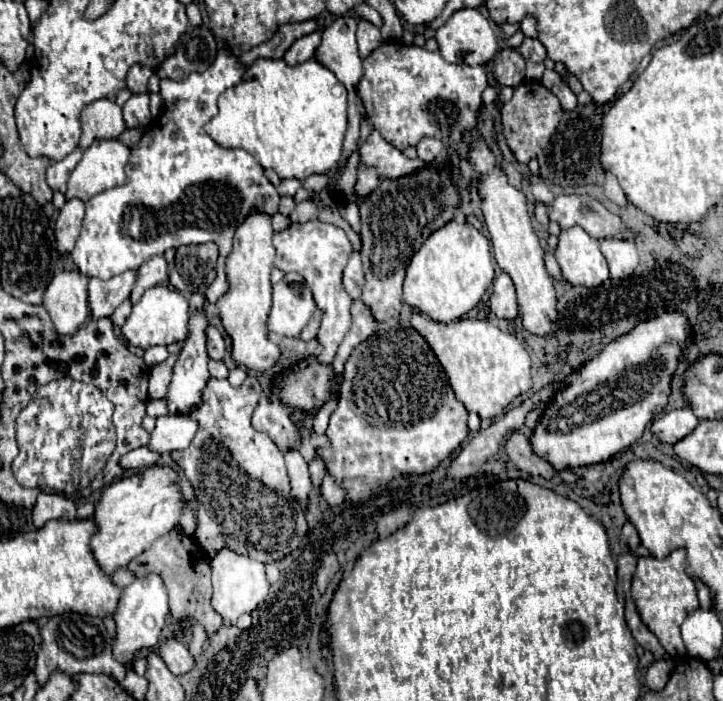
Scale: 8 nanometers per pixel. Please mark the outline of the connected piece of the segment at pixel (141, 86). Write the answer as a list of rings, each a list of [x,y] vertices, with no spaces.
[[[133,65],[127,73],[127,89],[137,95],[137,93],[147,93],[147,81],[153,75],[149,67],[143,65]]]

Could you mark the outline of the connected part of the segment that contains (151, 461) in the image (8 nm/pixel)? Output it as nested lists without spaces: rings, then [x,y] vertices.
[[[139,447],[139,449],[133,449],[129,451],[127,455],[121,457],[121,465],[125,469],[133,469],[133,471],[139,471],[139,469],[147,469],[147,467],[153,467],[157,465],[161,459],[159,453],[151,451],[149,447]]]

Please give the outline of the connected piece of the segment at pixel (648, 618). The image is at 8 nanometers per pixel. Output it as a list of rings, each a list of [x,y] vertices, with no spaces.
[[[675,549],[671,551],[665,559],[655,559],[655,557],[641,557],[637,571],[633,575],[633,585],[631,585],[633,601],[637,605],[637,611],[643,619],[643,623],[657,635],[661,641],[663,649],[673,657],[685,657],[687,649],[683,645],[679,627],[683,619],[699,607],[697,599],[697,589],[695,589],[695,579],[687,573],[687,563],[685,563],[685,549]]]

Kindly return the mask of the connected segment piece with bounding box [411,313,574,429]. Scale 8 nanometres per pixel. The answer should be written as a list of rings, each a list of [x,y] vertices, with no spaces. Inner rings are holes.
[[[413,313],[411,325],[427,339],[431,349],[435,351],[439,363],[443,365],[449,383],[455,391],[455,397],[465,405],[467,411],[475,411],[480,417],[481,429],[486,429],[496,419],[501,418],[508,410],[519,406],[536,393],[541,387],[554,382],[563,382],[574,368],[566,364],[558,374],[552,373],[544,364],[537,363],[537,356],[527,348],[521,332],[521,318],[516,320],[502,320],[492,313],[487,319],[457,319],[451,323],[437,323],[423,313]]]

